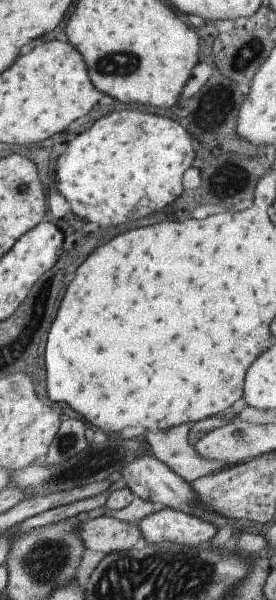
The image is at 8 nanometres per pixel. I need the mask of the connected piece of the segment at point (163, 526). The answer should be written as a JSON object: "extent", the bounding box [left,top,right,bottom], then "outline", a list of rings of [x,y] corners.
{"extent":[137,508,217,545],"outline":[[[164,508],[152,511],[137,522],[141,537],[149,544],[163,542],[177,545],[199,545],[212,537],[217,529],[183,512]]]}

